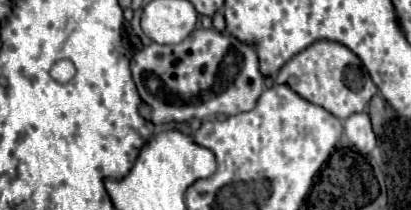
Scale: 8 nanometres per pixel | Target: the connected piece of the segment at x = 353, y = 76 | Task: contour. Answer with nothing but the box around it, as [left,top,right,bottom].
[277,41,377,119]

